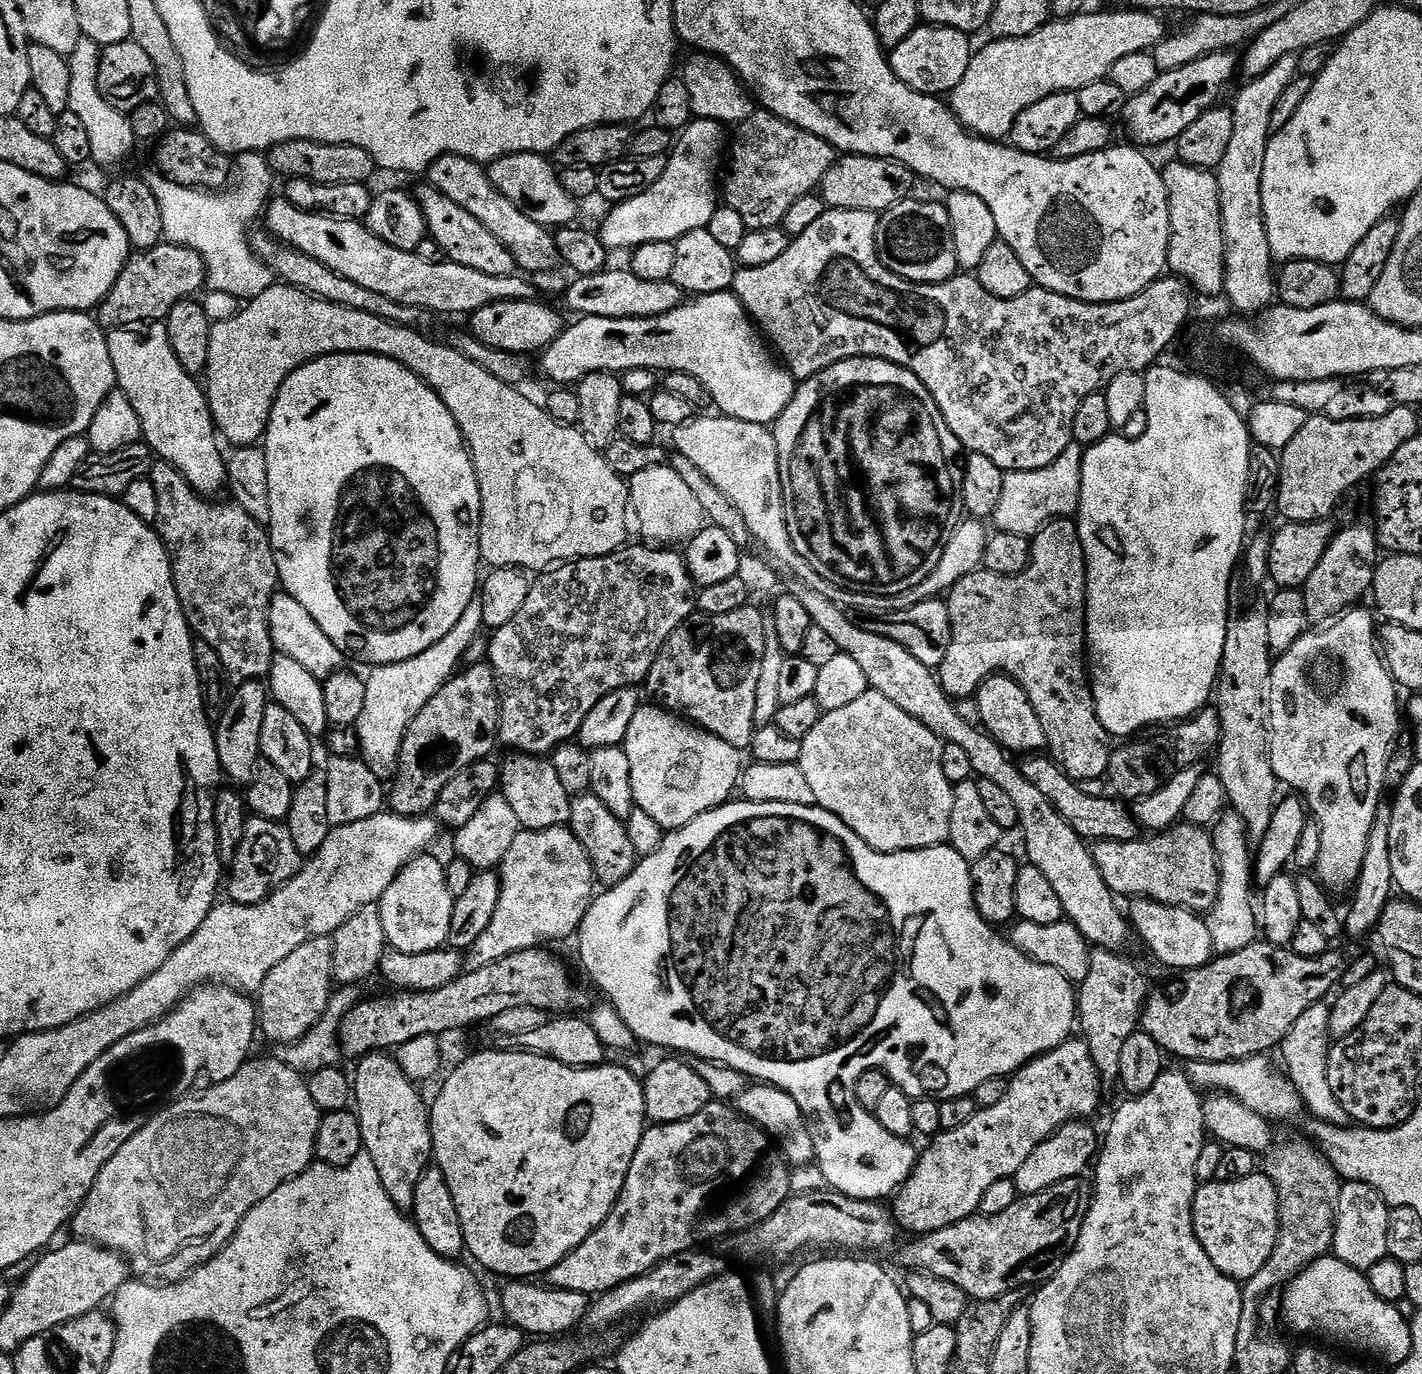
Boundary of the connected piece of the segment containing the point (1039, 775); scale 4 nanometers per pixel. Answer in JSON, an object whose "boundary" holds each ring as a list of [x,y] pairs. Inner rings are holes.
{"boundary":[[[1036,754],[1023,761],[1022,771],[1026,779],[1046,797],[1046,802],[1054,806],[1056,813],[1080,835],[1085,842],[1113,840],[1114,842],[1130,842],[1139,840],[1142,829],[1134,815],[1133,809],[1119,798],[1107,800],[1104,796],[1091,796],[1083,792],[1081,785],[1060,769],[1055,760],[1044,754]]]}

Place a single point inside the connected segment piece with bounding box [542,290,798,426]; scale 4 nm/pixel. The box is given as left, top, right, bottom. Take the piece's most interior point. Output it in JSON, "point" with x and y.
{"point":[712,337]}

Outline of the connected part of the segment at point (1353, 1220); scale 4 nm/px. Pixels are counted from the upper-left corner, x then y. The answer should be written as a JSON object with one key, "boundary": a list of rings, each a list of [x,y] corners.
{"boundary":[[[1350,1180],[1341,1187],[1340,1200],[1334,1207],[1336,1209],[1336,1229],[1332,1239],[1332,1252],[1335,1256],[1342,1262],[1346,1262],[1346,1266],[1354,1266],[1361,1270],[1367,1270],[1370,1266],[1374,1266],[1374,1262],[1382,1262],[1382,1258],[1388,1255],[1386,1226],[1390,1211],[1390,1205],[1382,1198],[1382,1194],[1378,1190],[1374,1190],[1374,1186]]]}

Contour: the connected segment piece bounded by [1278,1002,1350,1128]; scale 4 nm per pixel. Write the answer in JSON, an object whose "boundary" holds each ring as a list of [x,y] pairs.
{"boundary":[[[1321,1002],[1310,1006],[1294,1026],[1286,1034],[1281,1042],[1278,1055],[1284,1059],[1286,1075],[1296,1087],[1296,1093],[1300,1095],[1303,1107],[1307,1115],[1313,1120],[1321,1120],[1327,1124],[1333,1124],[1339,1128],[1349,1127],[1350,1121],[1342,1102],[1334,1098],[1334,1090],[1330,1090],[1330,1078],[1328,1077],[1328,1053],[1330,1051],[1330,1037],[1328,1027],[1330,1026],[1330,1007]]]}

